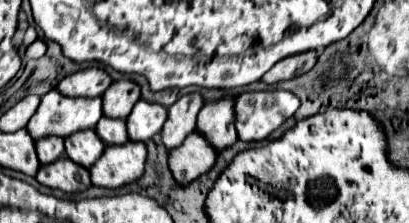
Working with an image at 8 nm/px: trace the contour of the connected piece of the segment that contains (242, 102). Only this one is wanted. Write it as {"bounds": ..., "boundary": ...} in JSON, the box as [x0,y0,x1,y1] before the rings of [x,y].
{"bounds":[235,90,299,142],"boundary":[[[285,90],[249,92],[235,100],[235,128],[243,142],[261,142],[299,108],[299,98]]]}

